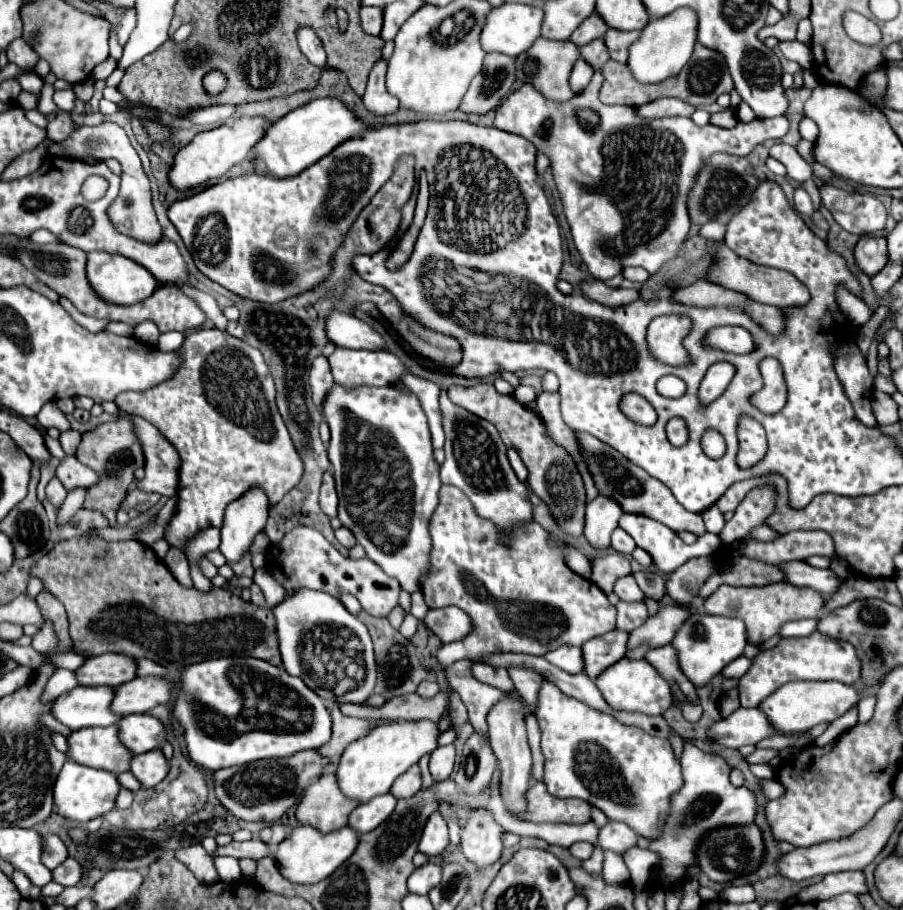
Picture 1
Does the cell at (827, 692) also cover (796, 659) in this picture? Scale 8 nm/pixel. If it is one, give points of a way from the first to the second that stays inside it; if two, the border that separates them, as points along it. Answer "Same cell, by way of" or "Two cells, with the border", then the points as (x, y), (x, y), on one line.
Two cells, with the border (758, 708), (763, 699), (772, 695), (779, 687), (793, 681), (830, 681), (844, 683), (846, 686), (858, 687)

